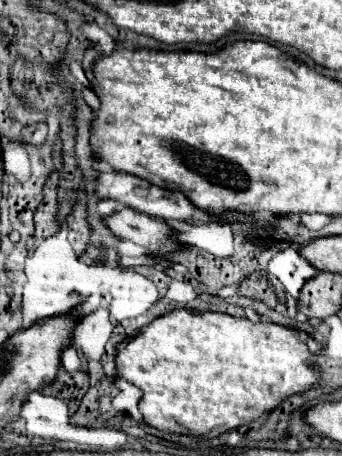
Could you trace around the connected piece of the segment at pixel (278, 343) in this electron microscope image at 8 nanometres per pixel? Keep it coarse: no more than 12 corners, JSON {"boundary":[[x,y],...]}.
{"boundary":[[172,310],[118,344],[146,424],[204,438],[318,380],[286,326]]}

